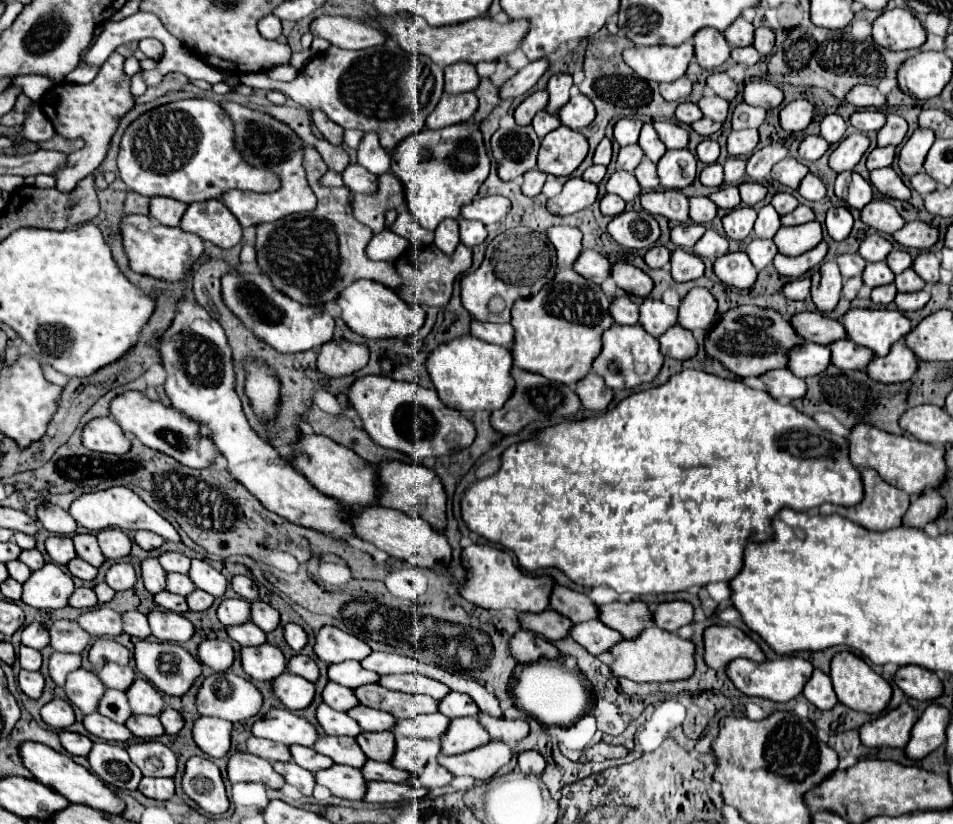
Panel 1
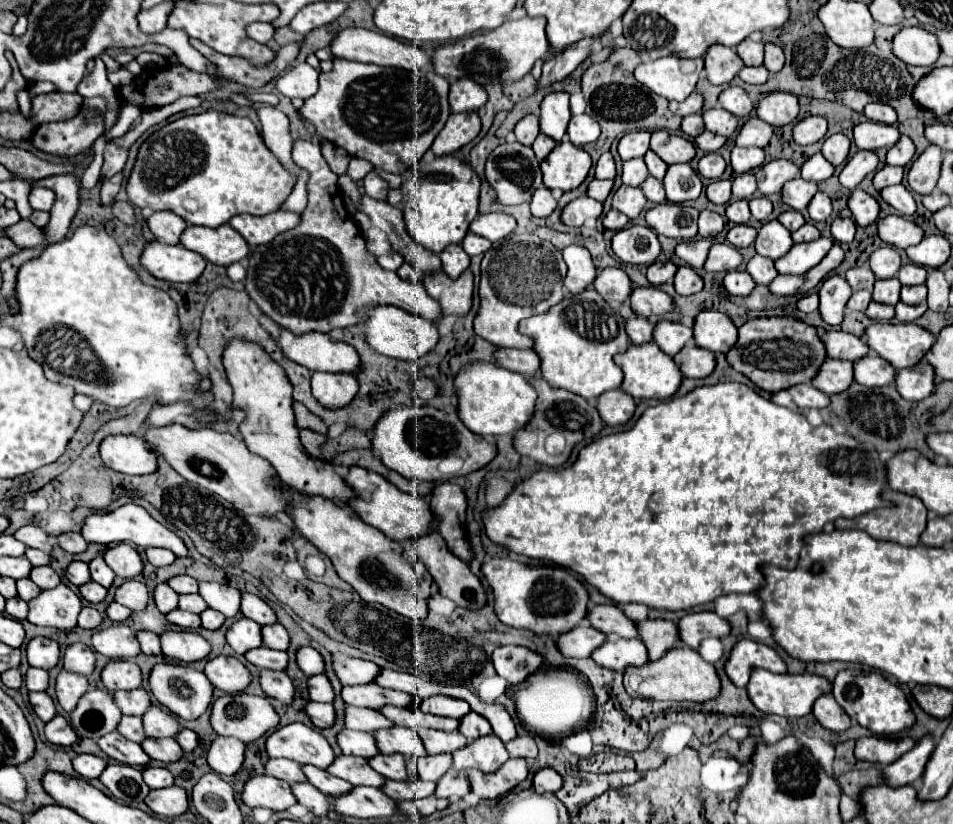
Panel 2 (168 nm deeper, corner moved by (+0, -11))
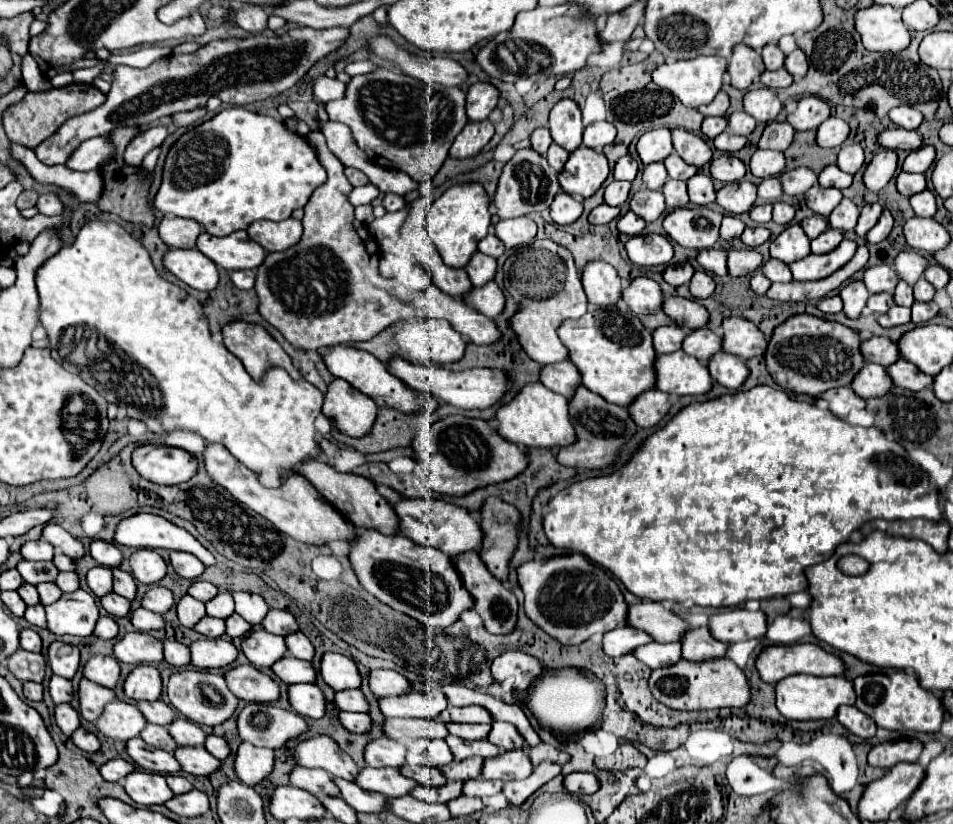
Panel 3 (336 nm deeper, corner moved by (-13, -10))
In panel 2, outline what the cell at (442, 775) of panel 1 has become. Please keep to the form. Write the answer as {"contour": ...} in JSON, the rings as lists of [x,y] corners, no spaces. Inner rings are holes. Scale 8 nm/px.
{"contour":[[[450,769],[448,775],[444,775],[444,779],[438,781],[436,787],[436,797],[448,797],[448,799],[462,799],[464,795],[470,793],[470,781],[468,775],[462,771],[454,771]]]}

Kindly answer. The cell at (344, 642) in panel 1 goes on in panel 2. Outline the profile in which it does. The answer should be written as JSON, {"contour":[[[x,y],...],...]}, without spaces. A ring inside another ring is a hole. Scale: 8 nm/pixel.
{"contour":[[[346,659],[346,661],[334,661],[334,671],[342,685],[366,685],[374,683],[380,675],[380,667],[372,661],[364,659]]]}

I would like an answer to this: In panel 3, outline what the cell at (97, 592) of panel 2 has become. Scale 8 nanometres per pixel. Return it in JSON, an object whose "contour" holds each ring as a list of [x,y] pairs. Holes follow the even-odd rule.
{"contour":[[[115,592],[105,594],[105,598],[101,598],[101,606],[111,614],[111,616],[127,616],[129,614],[129,606],[131,602],[127,598],[121,598]]]}

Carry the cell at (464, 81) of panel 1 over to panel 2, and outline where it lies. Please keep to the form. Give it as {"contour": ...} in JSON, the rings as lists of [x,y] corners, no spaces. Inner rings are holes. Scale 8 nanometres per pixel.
{"contour":[[[456,79],[450,85],[450,107],[452,113],[476,111],[486,103],[486,91],[472,79]]]}

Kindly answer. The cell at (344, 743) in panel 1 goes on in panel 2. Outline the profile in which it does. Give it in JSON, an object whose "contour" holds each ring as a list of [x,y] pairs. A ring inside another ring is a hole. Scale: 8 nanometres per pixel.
{"contour":[[[340,755],[336,759],[336,763],[332,763],[332,767],[328,767],[328,773],[344,779],[352,785],[370,785],[370,787],[382,787],[384,785],[384,777],[380,773],[376,773],[370,765],[368,759],[364,757],[346,757]]]}

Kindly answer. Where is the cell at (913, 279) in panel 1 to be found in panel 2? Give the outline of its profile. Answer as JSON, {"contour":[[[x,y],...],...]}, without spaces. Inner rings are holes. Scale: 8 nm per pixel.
{"contour":[[[916,285],[916,287],[902,287],[900,293],[900,301],[908,303],[908,305],[918,305],[926,299],[926,287],[924,285]]]}

